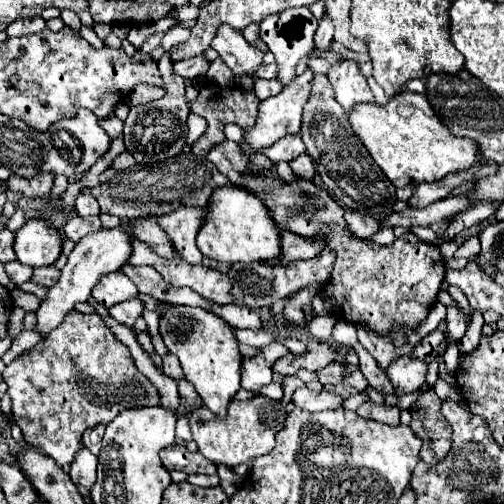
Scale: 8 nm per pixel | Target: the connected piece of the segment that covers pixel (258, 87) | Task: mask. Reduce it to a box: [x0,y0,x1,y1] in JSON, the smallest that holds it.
[255,79,283,101]

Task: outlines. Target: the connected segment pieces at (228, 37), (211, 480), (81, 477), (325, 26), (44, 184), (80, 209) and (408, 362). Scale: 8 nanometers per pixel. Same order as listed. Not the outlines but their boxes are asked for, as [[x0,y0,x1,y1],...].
[[211,25,263,79],[187,474,219,487],[69,447,97,489],[315,15,333,51],[7,173,55,199],[75,193,101,217],[385,357,427,397]]

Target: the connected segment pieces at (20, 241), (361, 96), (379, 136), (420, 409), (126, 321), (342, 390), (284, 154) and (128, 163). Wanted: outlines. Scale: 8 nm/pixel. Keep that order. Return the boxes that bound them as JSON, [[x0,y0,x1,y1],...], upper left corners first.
[[15,219,61,267],[327,59,373,111],[347,91,479,187],[409,389,451,465],[109,297,145,327],[331,369,367,399],[263,135,305,161],[113,151,135,171]]

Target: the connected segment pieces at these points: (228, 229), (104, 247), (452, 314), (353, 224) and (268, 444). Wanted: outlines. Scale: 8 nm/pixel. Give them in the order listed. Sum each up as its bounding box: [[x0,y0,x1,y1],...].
[[197,185,281,263],[35,223,131,337],[447,305,467,341],[345,211,379,239],[189,395,287,467]]

